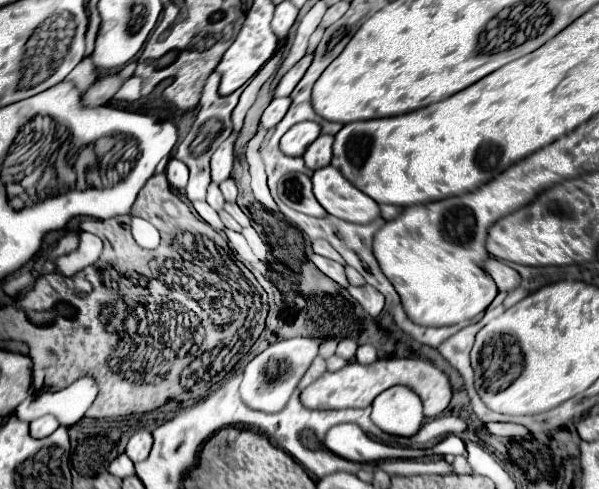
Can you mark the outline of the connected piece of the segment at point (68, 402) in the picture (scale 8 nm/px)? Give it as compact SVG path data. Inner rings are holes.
M86 376L70 384L68 388L58 390L58 394L40 394L32 398L28 396L16 408L16 416L24 422L32 422L44 414L52 414L62 426L72 426L84 416L84 412L94 402L96 394L96 382Z

